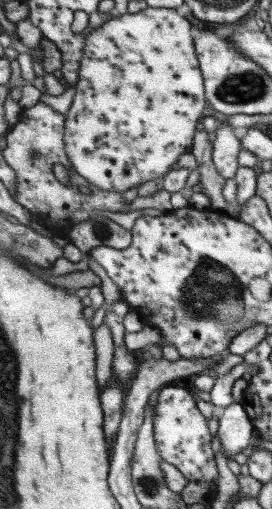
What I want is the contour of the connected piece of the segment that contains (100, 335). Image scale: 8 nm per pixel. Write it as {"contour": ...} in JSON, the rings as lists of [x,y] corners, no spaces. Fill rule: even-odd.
{"contour":[[[102,324],[98,333],[95,334],[95,346],[98,349],[97,368],[97,386],[102,392],[107,388],[107,382],[111,380],[113,376],[113,359],[115,359],[115,342],[113,342],[113,332],[107,324]]]}

